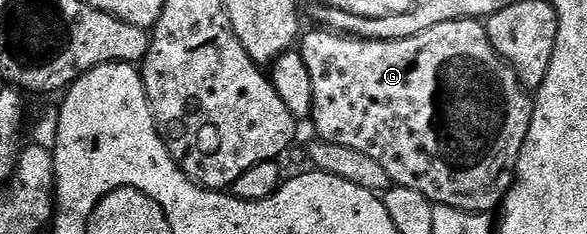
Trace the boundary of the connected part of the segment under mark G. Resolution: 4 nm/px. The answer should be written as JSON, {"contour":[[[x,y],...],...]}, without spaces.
{"contour":[[[481,20],[446,21],[434,29],[426,29],[426,33],[418,33],[418,37],[406,37],[406,41],[366,41],[353,39],[350,35],[342,35],[339,31],[316,30],[320,31],[308,33],[306,31],[301,36],[298,50],[306,64],[306,69],[309,70],[310,81],[313,82],[314,109],[310,123],[311,126],[316,126],[316,135],[321,140],[334,145],[348,146],[367,157],[376,159],[377,163],[386,169],[395,186],[414,189],[417,193],[422,193],[422,197],[429,199],[433,205],[441,203],[463,211],[492,213],[503,204],[505,197],[508,196],[508,190],[512,188],[512,182],[516,180],[516,166],[520,160],[522,145],[526,141],[526,133],[530,133],[534,99],[520,84],[511,65],[501,59],[494,45],[490,45],[488,28]]]}

